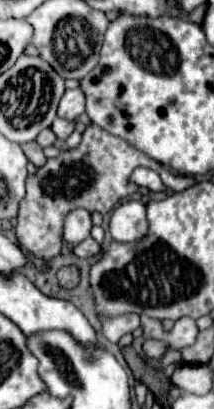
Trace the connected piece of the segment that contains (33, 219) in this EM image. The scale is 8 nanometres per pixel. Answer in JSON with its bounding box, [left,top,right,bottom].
[16,124,194,260]

